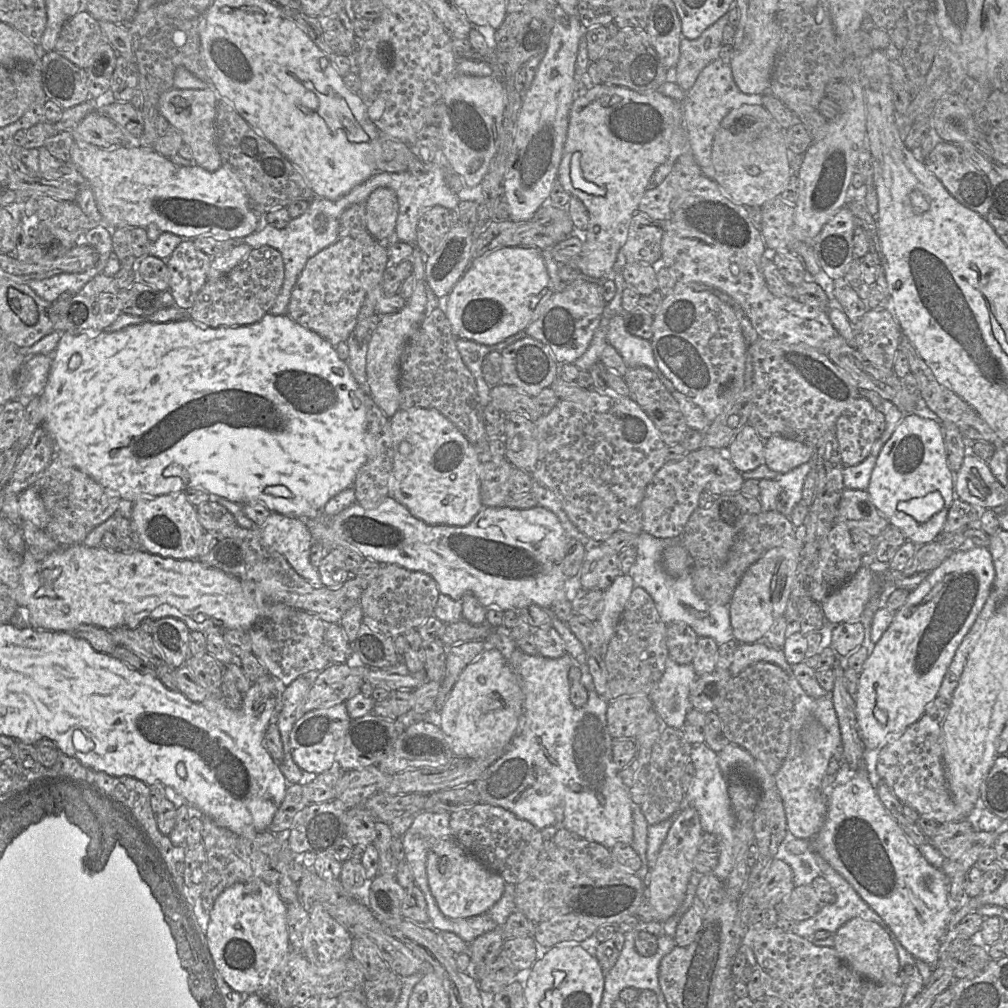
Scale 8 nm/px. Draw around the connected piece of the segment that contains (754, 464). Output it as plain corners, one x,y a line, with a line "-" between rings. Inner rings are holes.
748,423
726,448
726,456
741,473
754,470
765,464
765,440

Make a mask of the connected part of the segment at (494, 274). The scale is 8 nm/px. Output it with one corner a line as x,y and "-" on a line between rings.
502,247
470,263
444,300
444,313
455,337
494,345
525,331
539,317
550,295
550,277
540,250
535,247

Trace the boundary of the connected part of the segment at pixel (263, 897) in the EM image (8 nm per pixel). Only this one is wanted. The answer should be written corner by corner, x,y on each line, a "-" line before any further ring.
251,880
225,889
209,916
206,938
216,968
233,990
256,995
263,979
292,949
287,929
287,903
264,881

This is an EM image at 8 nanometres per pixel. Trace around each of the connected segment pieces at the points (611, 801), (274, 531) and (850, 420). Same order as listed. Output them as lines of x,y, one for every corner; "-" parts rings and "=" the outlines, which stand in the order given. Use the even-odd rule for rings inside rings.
551,608
543,609
549,614
552,627
564,642
566,653
563,656
547,658
539,654
526,654
520,651
505,628
494,628
484,640
486,647
493,647
501,652
519,677
523,693
523,713
519,719
519,729
504,753
474,782
480,795
480,803
504,808
540,831
549,826
566,829
578,838
609,849
616,844
630,845
633,841
632,800
629,788
620,780
613,761
613,738
609,734
607,724
609,702
595,691
581,642
566,623
556,617
-
572,657
578,663
581,683
588,691
588,700
583,707
575,707
570,700
568,674
573,665
=
271,512
266,521
254,528
262,541
281,553
292,568
310,585
323,585
320,574
310,562
313,539
305,519
=
860,396
838,418
835,434
844,466
858,465
870,454
876,441
873,436
874,410
870,401

